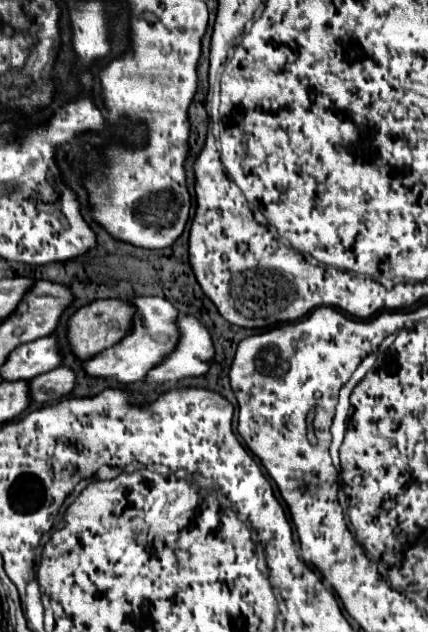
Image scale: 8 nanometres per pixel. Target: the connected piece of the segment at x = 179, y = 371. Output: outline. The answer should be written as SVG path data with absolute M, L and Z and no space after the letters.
M191 316L179 318L181 338L175 352L147 374L147 384L161 384L167 380L179 380L187 376L201 376L213 362L213 342L207 328Z

